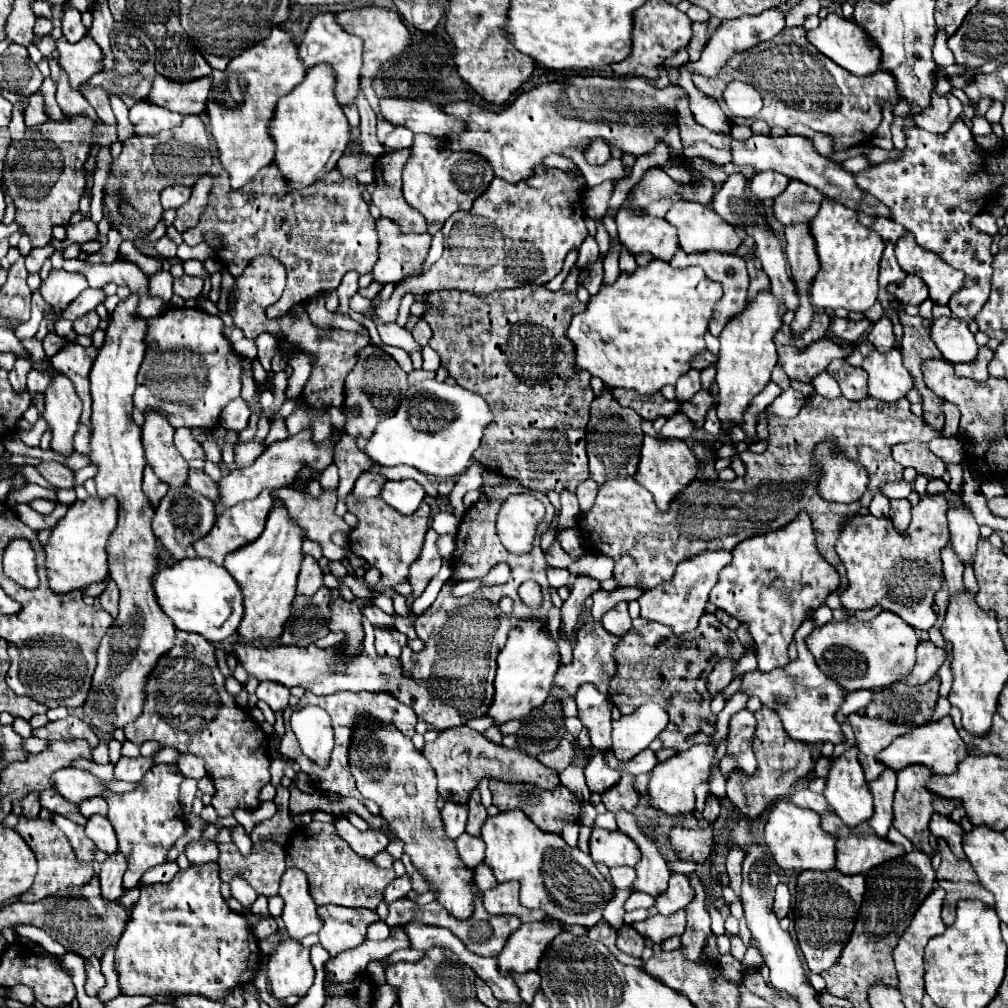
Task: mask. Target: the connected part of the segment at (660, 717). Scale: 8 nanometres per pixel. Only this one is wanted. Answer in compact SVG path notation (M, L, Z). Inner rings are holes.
M648 702L640 706L634 714L616 720L612 732L612 752L618 760L626 762L638 752L648 748L648 744L666 728L668 714L662 706Z

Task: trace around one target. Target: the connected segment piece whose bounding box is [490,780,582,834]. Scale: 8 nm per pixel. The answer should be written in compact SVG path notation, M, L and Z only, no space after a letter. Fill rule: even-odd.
M490 782L490 788L494 792L494 804L500 810L510 810L510 808L520 808L526 812L526 816L542 830L542 832L554 832L560 834L562 828L570 822L576 822L580 816L582 802L566 788L558 786L552 792L526 792L526 794L512 794L514 790L510 788L510 794L506 792L504 782Z

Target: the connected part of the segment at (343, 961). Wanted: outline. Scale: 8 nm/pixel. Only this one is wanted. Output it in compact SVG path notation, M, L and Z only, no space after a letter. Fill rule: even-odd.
M392 928L392 938L386 940L364 940L354 950L346 950L324 964L326 982L352 982L358 974L366 972L366 964L370 960L382 960L394 950L408 948L406 934L400 928Z

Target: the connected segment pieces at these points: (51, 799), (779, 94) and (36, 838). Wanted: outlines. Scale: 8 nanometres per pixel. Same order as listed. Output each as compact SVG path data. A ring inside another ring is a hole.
M44 790L40 794L40 804L44 810L48 810L50 814L62 814L66 818L70 818L76 824L86 824L86 818L78 812L78 808L70 802L66 802L56 790Z
M802 26L784 28L774 40L762 42L758 44L758 48L752 48L750 52L732 56L730 64L716 78L692 74L692 80L694 86L704 96L718 102L720 108L724 100L722 94L726 90L726 82L742 80L754 86L758 92L762 92L764 108L760 110L758 118L768 122L770 128L774 128L774 124L780 128L792 128L800 122L818 132L830 134L836 146L842 150L846 150L852 144L868 142L872 138L876 126L882 120L878 104L880 98L892 104L896 104L899 98L896 79L886 74L886 70L878 70L878 74L868 74L866 78L846 74L846 70L834 66L830 58L822 58L822 54L818 54L818 50L814 50L814 46L806 42L806 30ZM816 90L820 90L822 94L816 94Z
M20 818L18 826L14 828L24 840L26 844L32 848L32 852L36 854L36 860L38 860L38 874L36 874L36 880L32 884L30 890L26 890L26 894L20 896L20 900L28 900L30 902L40 902L48 896L54 896L56 892L64 892L68 888L82 888L84 884L88 884L88 880L94 876L94 870L90 864L80 864L74 856L74 850L70 846L70 842L66 840L66 836L48 820L26 820L26 818Z

